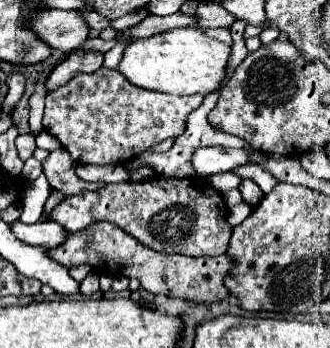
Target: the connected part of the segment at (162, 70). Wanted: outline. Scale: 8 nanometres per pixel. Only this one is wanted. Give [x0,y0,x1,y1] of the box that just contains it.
[119,28,231,96]

